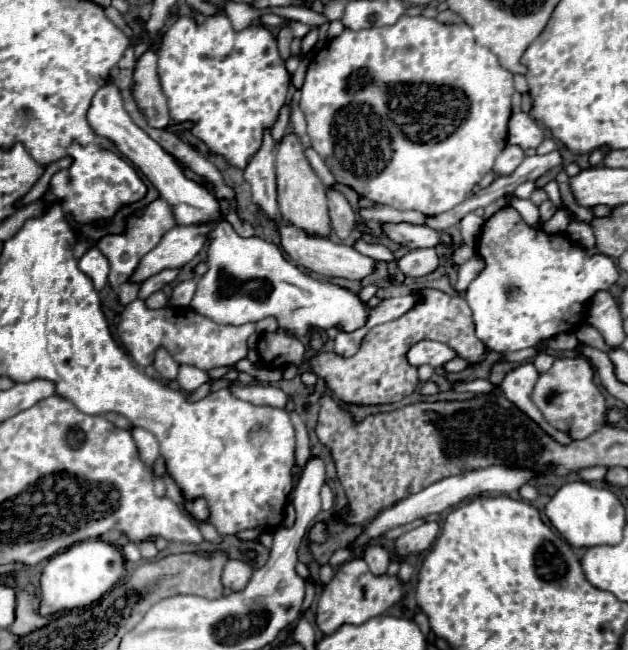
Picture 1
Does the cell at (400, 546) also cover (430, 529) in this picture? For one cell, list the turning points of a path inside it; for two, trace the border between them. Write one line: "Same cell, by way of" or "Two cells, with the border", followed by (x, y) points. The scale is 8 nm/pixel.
Same cell, by way of (415, 540)

